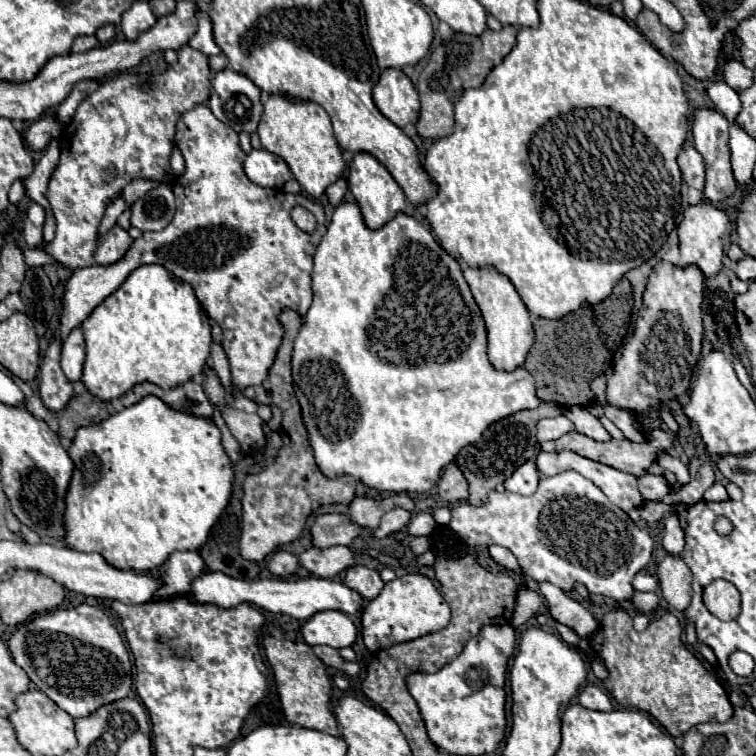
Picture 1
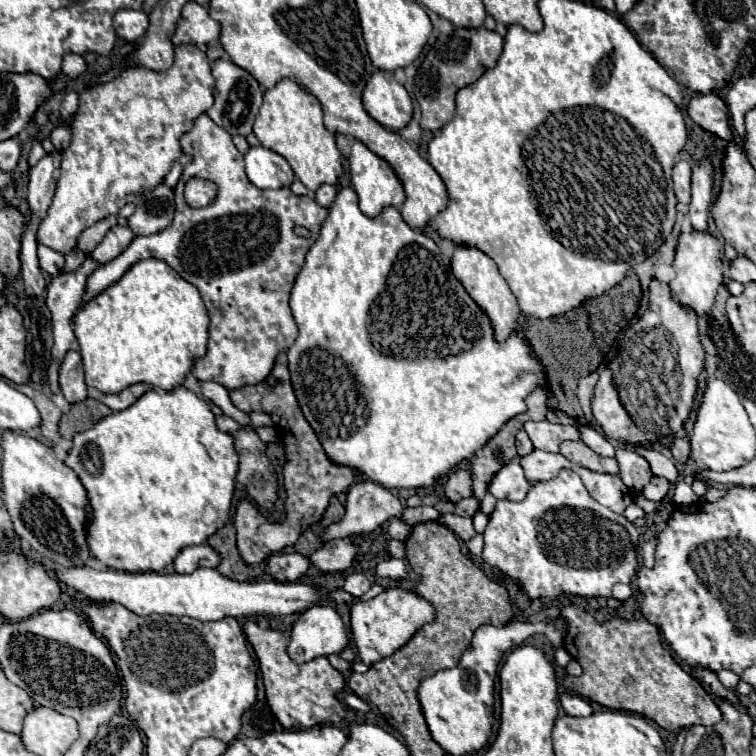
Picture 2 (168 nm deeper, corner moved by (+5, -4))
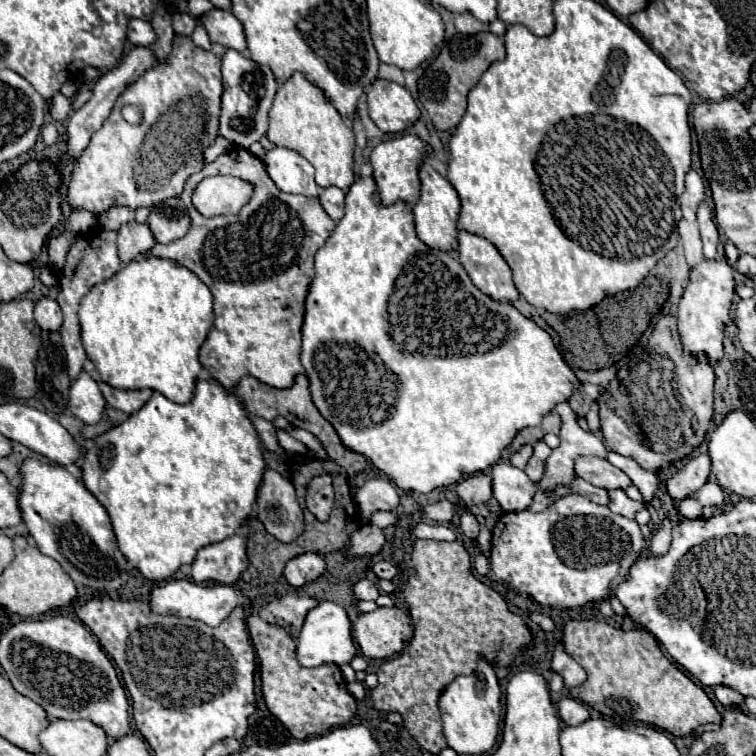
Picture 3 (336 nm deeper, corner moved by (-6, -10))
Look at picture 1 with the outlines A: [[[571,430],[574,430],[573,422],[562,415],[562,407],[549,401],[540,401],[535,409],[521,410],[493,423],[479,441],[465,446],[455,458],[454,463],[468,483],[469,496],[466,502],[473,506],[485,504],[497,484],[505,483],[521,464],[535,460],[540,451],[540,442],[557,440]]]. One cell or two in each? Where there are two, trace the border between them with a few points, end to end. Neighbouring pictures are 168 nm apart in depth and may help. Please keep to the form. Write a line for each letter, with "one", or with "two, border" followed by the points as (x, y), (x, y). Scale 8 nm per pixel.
A: two, border (561, 415), (544, 417), (536, 423), (535, 436), (539, 442)

